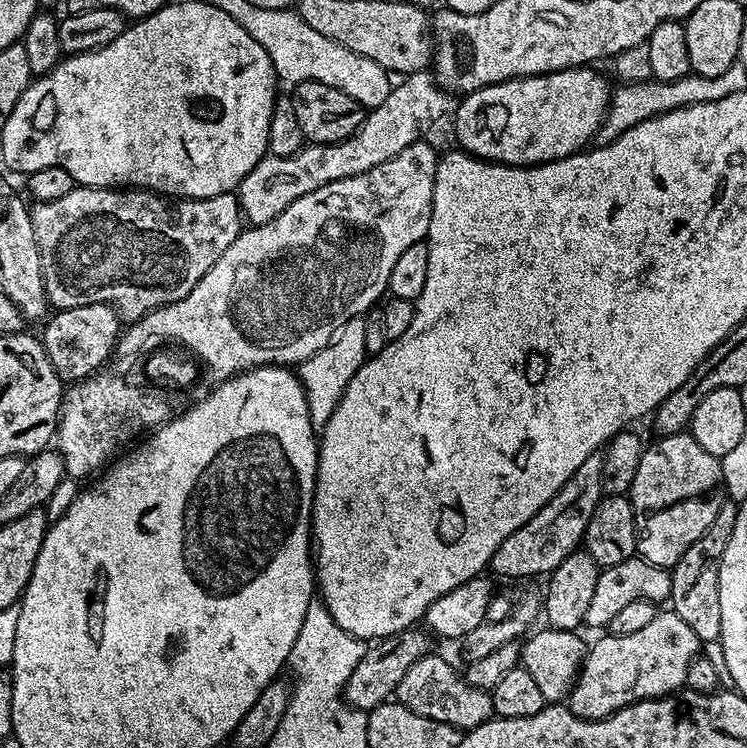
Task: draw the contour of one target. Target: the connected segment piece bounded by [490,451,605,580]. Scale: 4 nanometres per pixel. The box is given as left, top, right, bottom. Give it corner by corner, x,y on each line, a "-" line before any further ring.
603,451
590,454
590,458
586,458
586,462
578,466
578,470
574,470
566,486
562,486
562,490
558,490
558,494
554,494
554,498
550,498
550,502
546,502
546,506
542,506
542,510
538,510
534,518
530,518
530,522
514,530
514,534
510,534
510,538
506,538
502,546
498,546
498,550
492,555
491,571
496,571
508,580
516,580
519,576
543,577
552,573
571,552
581,547
586,526
590,526
590,517
604,491
604,455

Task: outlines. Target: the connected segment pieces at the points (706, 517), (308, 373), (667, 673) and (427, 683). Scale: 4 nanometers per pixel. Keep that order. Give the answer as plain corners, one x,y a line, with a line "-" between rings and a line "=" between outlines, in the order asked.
687,431
660,436
652,445
649,443
643,449
630,491
636,519
636,551
639,559
671,569
678,558
682,558
682,554
686,554
686,550
690,550
690,546
694,546
694,542
706,534
710,522
714,522
714,517
726,499
722,468
721,461
706,454
706,450
702,450
702,446
698,446
698,442
=
356,316
342,325
340,331
332,337
332,341
322,350
318,350
318,354
306,358
298,365
300,384
304,387
306,406
313,428
322,430
326,422
330,422
330,414
334,414
334,406
338,406
346,386
350,386
350,378
358,374
365,359
366,326
363,316
=
671,610
657,611
654,622
648,623
635,634
601,636
596,645
592,644
587,649
576,684
566,699
566,707
582,720
604,720
618,709
636,704
639,700
654,700
679,693
686,685
687,670
692,660
698,656
702,645
694,630
690,630
690,626
686,626
686,622
682,622
682,618
678,618
678,614
=
436,652
423,656
406,672
394,696
399,703
414,710
416,714
446,722
464,732
483,724
493,715
491,693
483,688
470,686
463,675
442,660

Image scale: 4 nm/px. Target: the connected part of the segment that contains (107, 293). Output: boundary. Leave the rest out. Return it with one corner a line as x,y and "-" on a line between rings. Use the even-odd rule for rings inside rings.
73,186
70,194
62,198
54,198
52,202
36,202
30,208
32,225
34,226
34,238
38,242
38,254
40,265
44,275
44,295
48,297
48,303
53,309
81,308
91,304
111,304
116,309
121,321
131,322
145,316
150,310
166,306
170,302
178,302
198,286
202,274
226,254
226,246
238,238
242,231
242,213
239,199
233,193
227,192
214,198
205,200
189,200
187,198
165,198
163,195
147,190
121,190
119,188
85,188

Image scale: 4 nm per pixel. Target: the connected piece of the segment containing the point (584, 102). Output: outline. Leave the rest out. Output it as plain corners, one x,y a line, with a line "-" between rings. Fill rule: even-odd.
581,66
578,68
563,68
557,72
544,72
540,76
526,76
515,80
503,80
500,84
488,84
485,88
480,88
477,92
467,93
464,100
455,105
454,117
456,116
456,140
461,149
469,152
471,156
476,156
479,160
490,160
494,164
515,164
517,166
531,166
534,164
549,164
552,160
561,160
574,153
587,149
593,143
594,137
599,133
600,125
604,123
604,117
608,115
610,103
610,87
608,80
600,72
595,72
595,67

